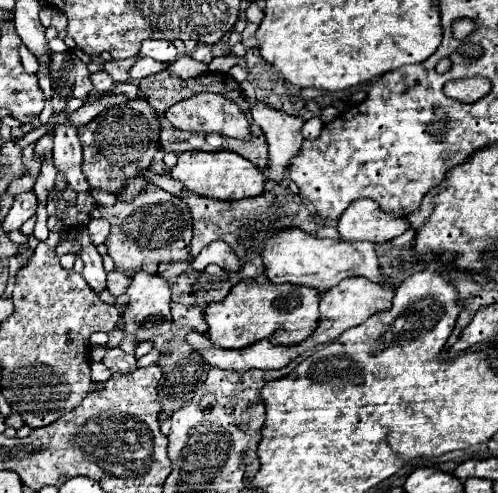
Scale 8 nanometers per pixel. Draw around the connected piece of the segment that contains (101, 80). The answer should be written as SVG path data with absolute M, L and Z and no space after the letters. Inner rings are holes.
M104 71L92 73L92 75L90 75L90 81L92 81L96 93L106 93L106 91L110 91L112 85L114 85L114 81L112 81L112 79L108 77L108 73L104 73Z

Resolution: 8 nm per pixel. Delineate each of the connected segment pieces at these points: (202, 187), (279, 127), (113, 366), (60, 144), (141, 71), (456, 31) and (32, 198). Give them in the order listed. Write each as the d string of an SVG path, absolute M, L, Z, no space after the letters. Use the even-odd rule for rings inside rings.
M186 151L178 155L178 163L170 169L170 175L184 183L184 187L196 195L220 199L220 201L238 201L244 197L254 197L264 191L264 175L248 159L232 151Z
M256 103L252 107L252 117L254 123L262 127L268 141L268 179L280 183L292 163L292 157L302 149L304 137L300 127L304 125L304 119L276 111L264 103Z
M118 347L108 349L108 353L104 355L102 363L116 373L130 373L132 369L136 369L136 357L132 353L124 353Z
M58 117L56 119L56 143L52 151L54 167L58 169L60 175L64 175L64 181L68 189L76 193L86 193L90 191L90 185L80 169L82 165L82 147L76 135L76 127L68 125L68 117Z
M140 57L140 59L130 67L128 75L130 75L132 81L140 81L142 77L148 77L148 75L152 75L152 73L158 73L158 71L162 71L162 69L166 69L164 63L152 61L152 59L148 59L148 57Z
M460 17L460 19L456 19L454 23L452 23L452 35L456 37L456 39L466 39L470 33L474 33L478 29L478 25L476 25L476 21L474 19L470 19L470 17Z
M24 191L14 197L14 203L4 219L4 231L20 229L20 225L36 213L36 193L34 191Z

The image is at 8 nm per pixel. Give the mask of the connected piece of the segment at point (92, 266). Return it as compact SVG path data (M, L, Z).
M86 227L78 229L78 237L76 241L80 243L80 259L84 261L84 271L82 277L88 281L88 285L92 285L92 291L100 291L106 287L106 271L102 267L102 257L96 251L96 245L92 243L92 237L88 233Z

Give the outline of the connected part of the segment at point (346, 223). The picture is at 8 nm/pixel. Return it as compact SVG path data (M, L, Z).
M356 199L340 215L336 229L344 241L384 243L402 235L406 229L410 229L410 225L404 217L382 213L370 199Z

